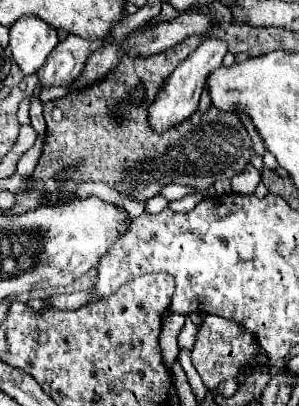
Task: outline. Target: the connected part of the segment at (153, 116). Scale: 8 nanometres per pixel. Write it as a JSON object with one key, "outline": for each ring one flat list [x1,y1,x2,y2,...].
{"outline":[[204,40,202,46,192,54,188,56,172,74,170,78,166,80,162,92,156,96,154,104,150,106,150,126,156,130,156,132,164,132,176,124,180,124,182,120,190,118,194,114,194,110,198,108,198,100,200,100,200,94,204,90,204,84,206,84,206,76,210,76,210,72,214,72,214,68,218,68,222,64,222,58,226,54,226,44,222,40]]}

